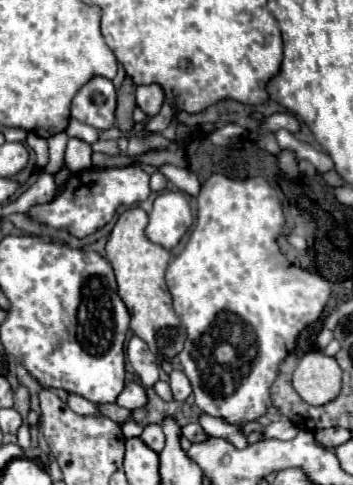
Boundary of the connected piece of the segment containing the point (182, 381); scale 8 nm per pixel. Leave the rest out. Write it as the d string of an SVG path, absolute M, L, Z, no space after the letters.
M173 370L171 372L169 384L171 384L171 390L173 390L173 398L175 400L181 400L183 402L191 394L191 382L189 382L189 378L181 370Z

